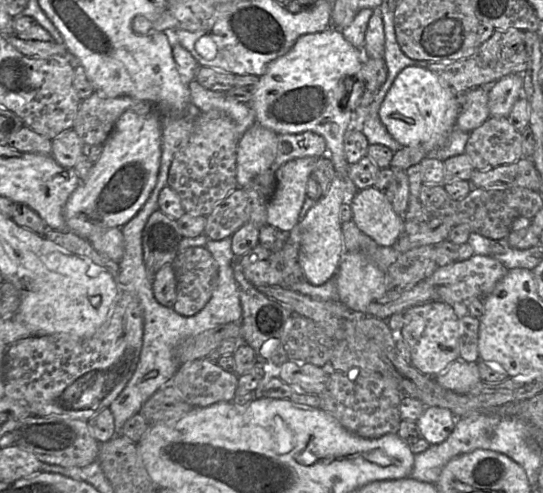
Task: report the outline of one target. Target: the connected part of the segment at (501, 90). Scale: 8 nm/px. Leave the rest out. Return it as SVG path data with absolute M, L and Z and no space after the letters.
M523 74L504 76L489 87L488 105L492 117L507 118L515 102L523 95Z

